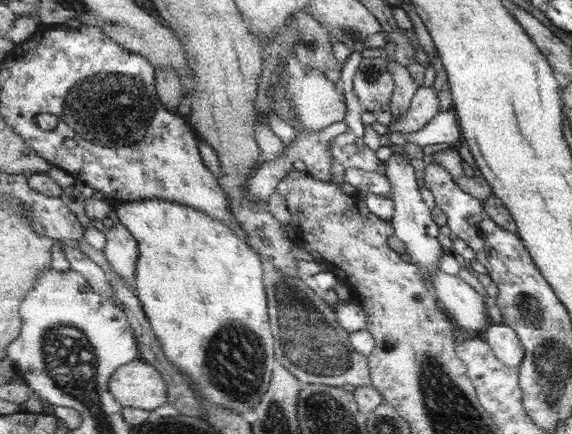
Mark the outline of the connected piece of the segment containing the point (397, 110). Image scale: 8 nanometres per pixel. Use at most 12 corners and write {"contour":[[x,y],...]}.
{"contour":[[384,56],[396,80],[390,109],[394,120],[408,112],[421,86],[408,67]]}

